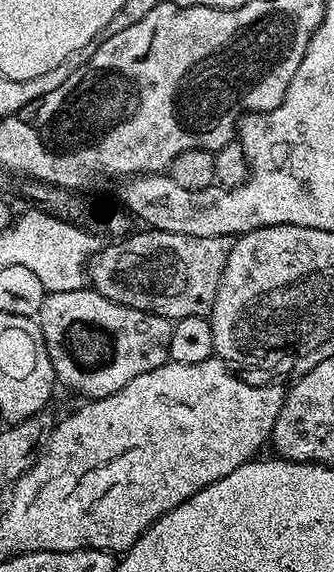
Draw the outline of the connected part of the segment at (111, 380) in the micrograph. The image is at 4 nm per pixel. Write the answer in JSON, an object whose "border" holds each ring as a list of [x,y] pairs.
{"border":[[[92,289],[46,294],[41,311],[35,318],[41,329],[47,329],[53,321],[73,321],[73,319],[83,321],[83,319],[87,319],[87,321],[101,323],[103,327],[113,331],[113,335],[117,337],[117,357],[115,357],[115,361],[112,361],[111,369],[103,369],[99,373],[85,375],[69,359],[65,359],[65,357],[57,359],[55,353],[49,355],[55,357],[55,359],[51,359],[51,365],[57,374],[57,383],[60,386],[70,387],[73,391],[78,391],[79,394],[85,395],[81,397],[89,401],[107,397],[111,393],[123,389],[123,385],[127,385],[143,372],[170,362],[169,346],[173,332],[173,323],[170,320],[161,315],[152,315],[149,311],[140,311],[134,307],[116,303]]]}

